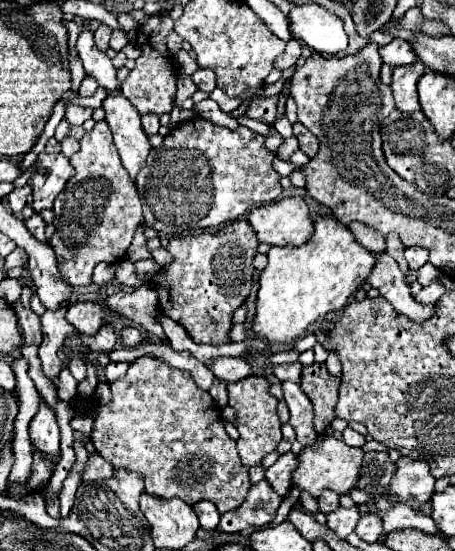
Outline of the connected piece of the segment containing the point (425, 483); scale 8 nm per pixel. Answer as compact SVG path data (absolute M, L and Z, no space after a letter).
M399 457L397 459L397 473L391 481L391 493L399 497L399 501L409 501L415 497L413 507L419 509L421 503L429 501L433 491L435 479L429 473L429 465L419 459Z

